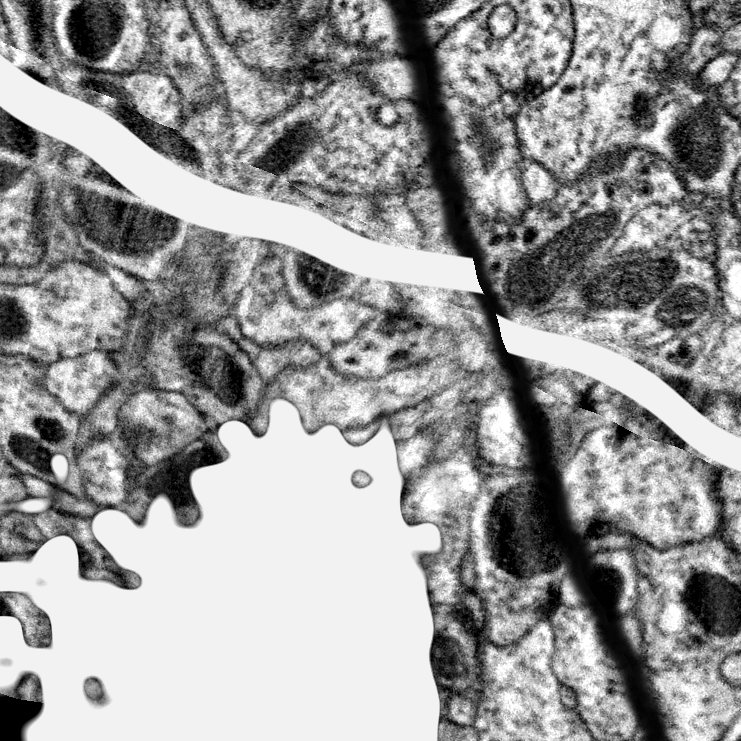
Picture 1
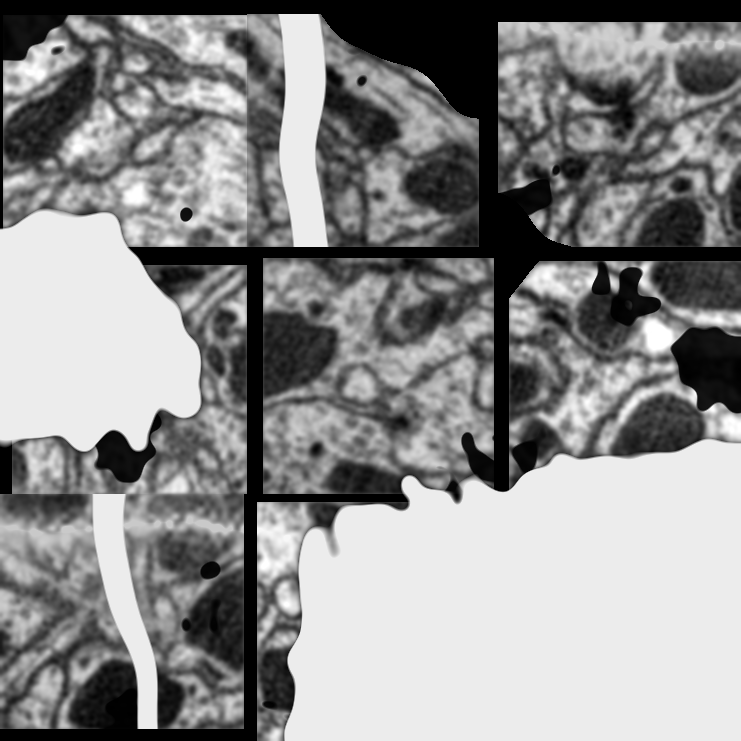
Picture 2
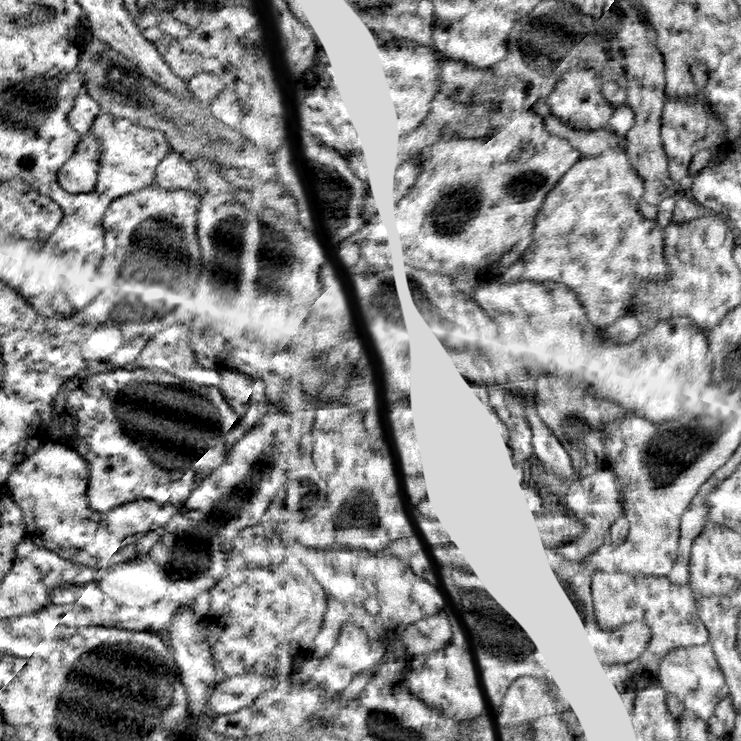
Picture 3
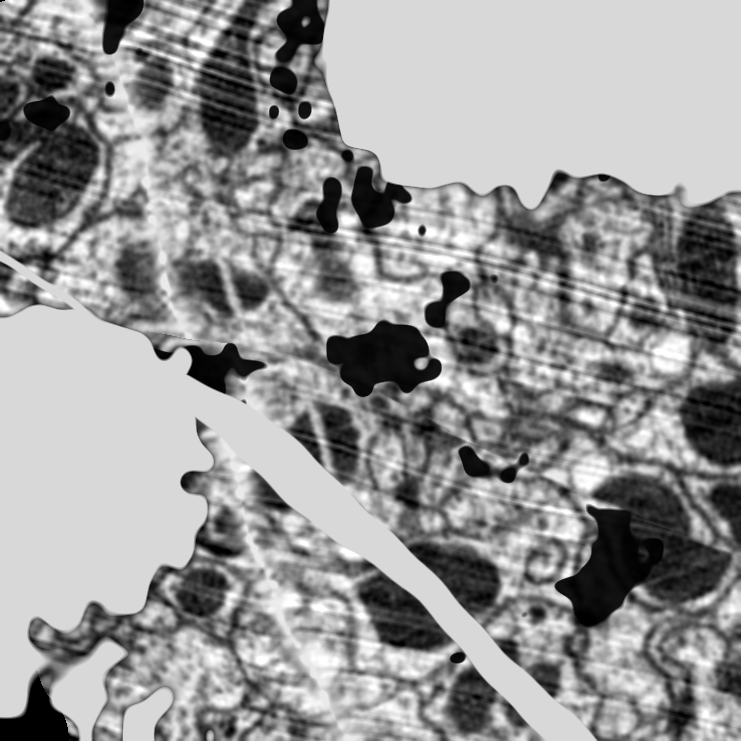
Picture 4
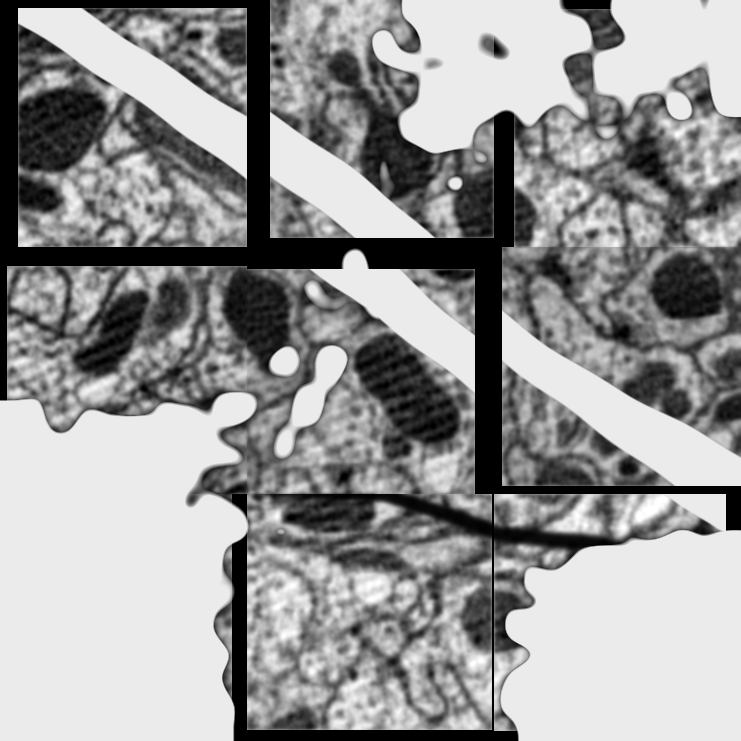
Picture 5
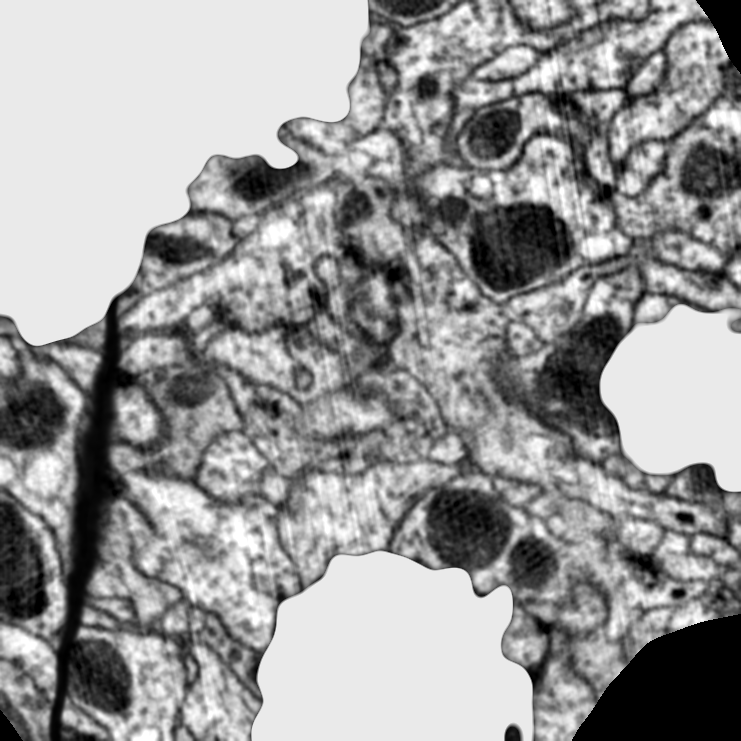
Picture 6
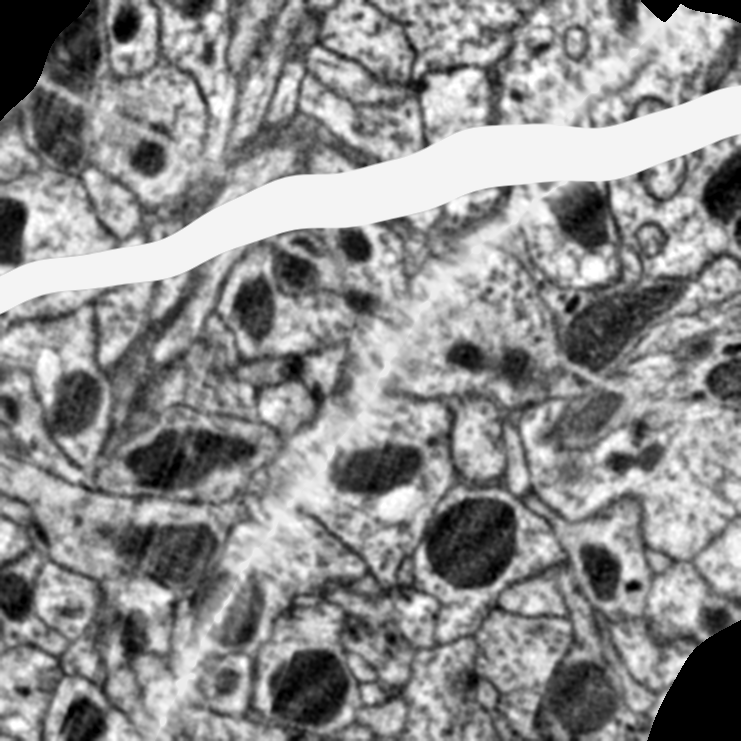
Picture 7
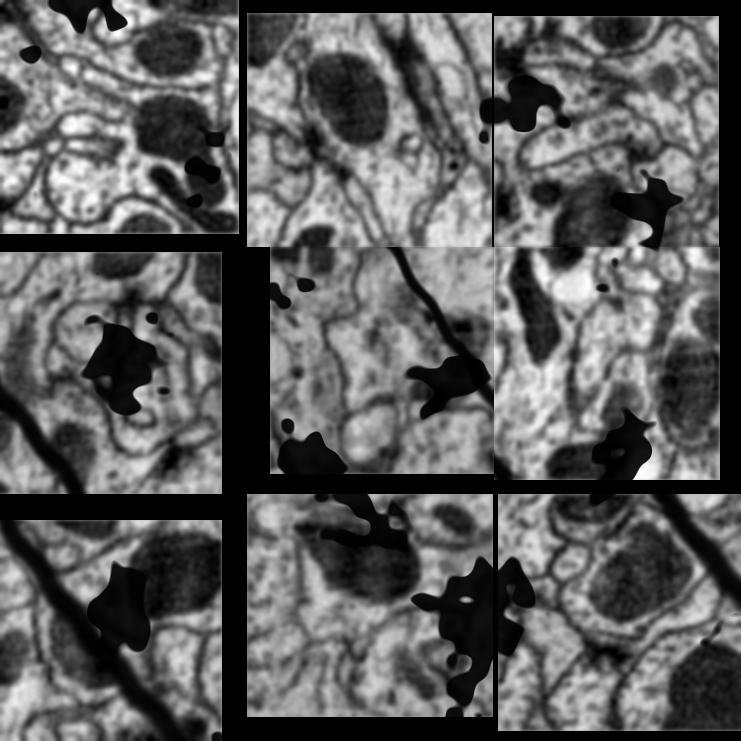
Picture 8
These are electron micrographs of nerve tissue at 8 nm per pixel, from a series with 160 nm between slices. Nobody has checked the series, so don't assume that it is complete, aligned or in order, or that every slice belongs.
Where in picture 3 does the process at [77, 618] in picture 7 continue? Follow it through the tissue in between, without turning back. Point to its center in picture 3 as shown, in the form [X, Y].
[723, 558]

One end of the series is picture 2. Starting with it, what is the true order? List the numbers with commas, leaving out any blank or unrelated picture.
2, 4, 8, 6, 3, 5, 7, 1

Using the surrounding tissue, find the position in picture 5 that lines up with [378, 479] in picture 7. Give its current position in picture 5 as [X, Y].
[418, 387]

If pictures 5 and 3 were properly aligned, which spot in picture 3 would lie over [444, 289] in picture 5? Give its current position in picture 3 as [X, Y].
[439, 261]

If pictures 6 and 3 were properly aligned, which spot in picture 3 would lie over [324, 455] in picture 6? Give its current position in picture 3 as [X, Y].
[430, 306]

